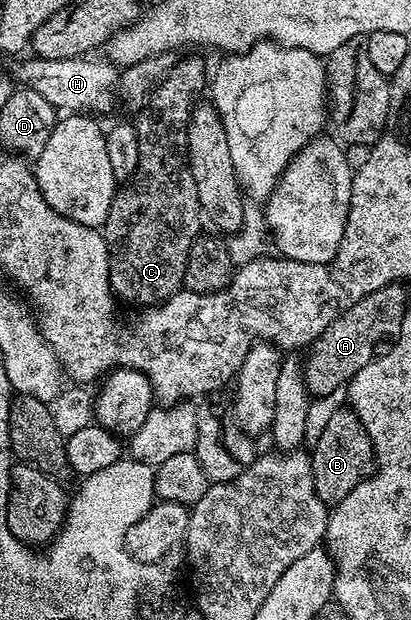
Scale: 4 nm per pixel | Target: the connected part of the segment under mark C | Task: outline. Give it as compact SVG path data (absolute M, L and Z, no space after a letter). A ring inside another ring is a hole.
M186 64L182 69L180 68L167 76L153 93L146 97L142 107L137 109L138 120L133 121L133 126L138 132L140 150L138 168L126 186L128 188L123 192L121 189L115 195L106 223L100 229L106 244L112 244L113 250L118 254L116 258L118 262L110 264L110 290L119 301L127 300L130 304L142 304L138 306L157 306L182 288L188 250L203 231L204 215L200 199L197 198L196 185L189 170L186 146L186 130L190 125L191 113L196 107L193 92L194 88L202 84L202 72L194 64ZM132 226L142 228L142 238L146 244L142 246L142 250L138 246L138 250L132 248L128 252L120 252L120 250L126 250L122 232L128 228L132 230Z

